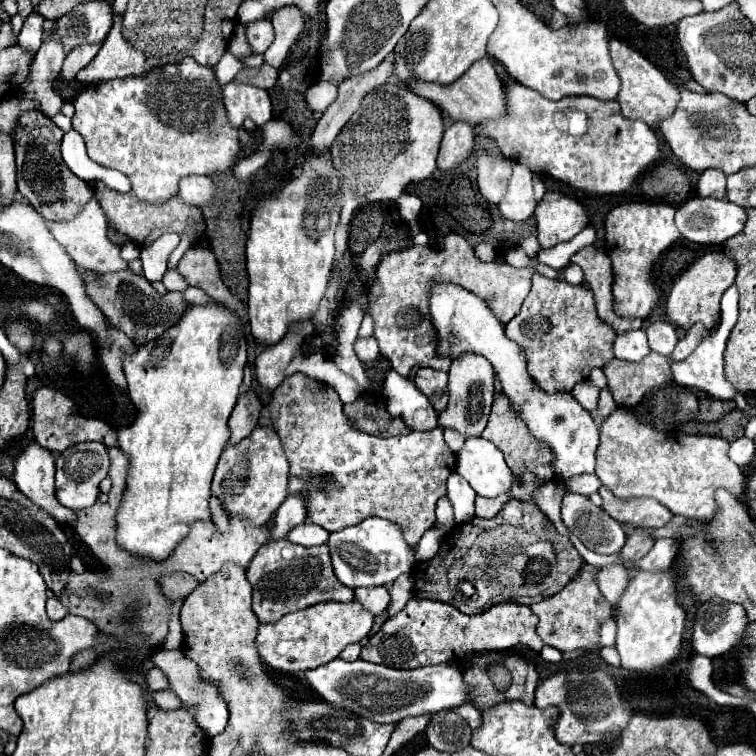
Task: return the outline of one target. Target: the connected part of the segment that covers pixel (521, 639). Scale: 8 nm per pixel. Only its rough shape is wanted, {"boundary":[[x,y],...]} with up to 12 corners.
{"boundary":[[412,598],[360,658],[396,669],[544,644],[528,606]]}

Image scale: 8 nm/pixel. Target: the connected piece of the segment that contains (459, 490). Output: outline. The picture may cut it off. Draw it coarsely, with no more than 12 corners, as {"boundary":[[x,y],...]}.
{"boundary":[[460,474],[448,476],[456,524],[474,518],[476,492]]}

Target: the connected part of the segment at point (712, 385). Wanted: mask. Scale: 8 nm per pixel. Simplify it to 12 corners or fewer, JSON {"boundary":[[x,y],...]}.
{"boundary":[[738,288],[722,296],[716,332],[682,362],[672,362],[680,386],[734,400],[722,370],[726,340],[738,320]]}

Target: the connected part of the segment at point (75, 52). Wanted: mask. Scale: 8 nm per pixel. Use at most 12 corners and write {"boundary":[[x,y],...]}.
{"boundary":[[76,46],[64,58],[62,76],[74,80],[100,46]]}

